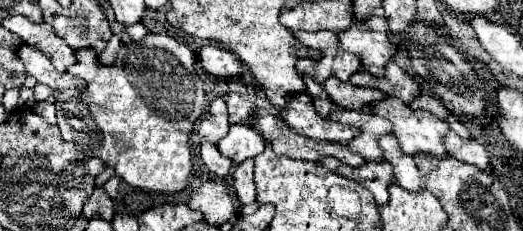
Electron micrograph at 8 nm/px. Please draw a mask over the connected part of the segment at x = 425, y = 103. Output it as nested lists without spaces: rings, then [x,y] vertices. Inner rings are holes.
[[[422,92],[418,98],[414,98],[414,102],[412,102],[410,106],[412,106],[412,108],[418,108],[418,110],[428,110],[428,112],[436,114],[436,116],[442,118],[442,120],[450,118],[450,112],[446,110],[446,106],[444,106],[440,100],[436,100],[434,96],[426,94],[426,92]]]

